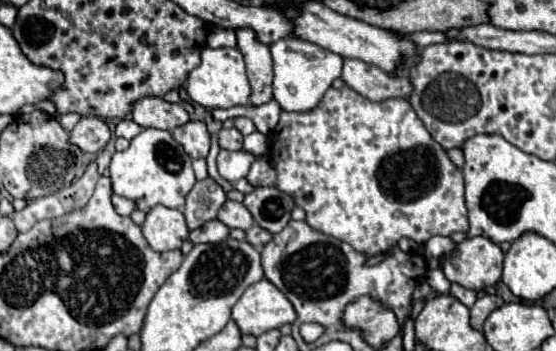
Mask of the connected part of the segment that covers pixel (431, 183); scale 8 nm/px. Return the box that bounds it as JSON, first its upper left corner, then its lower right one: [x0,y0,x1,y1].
[270,87,468,255]

